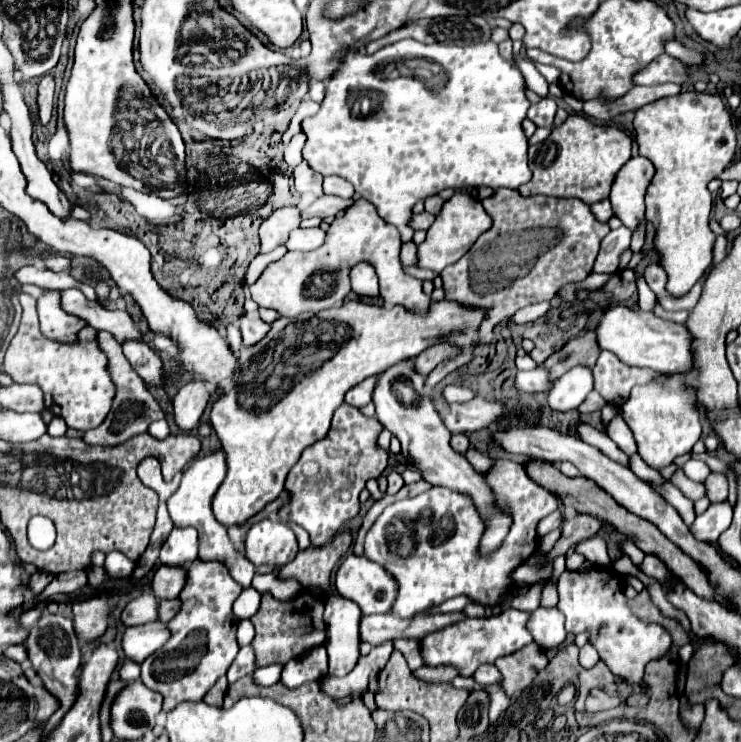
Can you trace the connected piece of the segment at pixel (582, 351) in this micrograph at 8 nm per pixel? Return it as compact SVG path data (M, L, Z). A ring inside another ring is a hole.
M591 330L591 332L585 332L585 334L569 340L559 352L551 354L551 358L547 358L547 362L543 366L551 368L551 376L555 376L555 380L557 380L565 372L569 372L573 366L579 366L579 364L593 366L599 358L599 352L601 352L601 348L597 344L595 330Z

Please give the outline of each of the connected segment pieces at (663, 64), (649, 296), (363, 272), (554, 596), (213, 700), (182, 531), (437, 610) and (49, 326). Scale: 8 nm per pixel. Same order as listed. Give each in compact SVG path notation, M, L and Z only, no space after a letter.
M661 54L643 72L639 72L633 78L633 82L639 86L653 86L653 84L665 84L665 82L673 82L673 84L683 86L685 82L689 82L687 64L673 58L673 56Z
M637 275L638 305L641 310L652 312L656 296L647 285L643 275Z
M359 264L351 270L351 286L353 292L359 296L379 296L379 284L377 284L377 274L371 264Z
M547 582L547 584L543 584L539 606L543 606L543 608L553 608L553 606L557 606L557 602L559 602L557 584L553 584L553 582Z
M221 676L221 678L215 682L215 686L207 692L207 696L205 696L203 702L211 704L211 706L223 706L223 696L225 696L225 692L227 692L227 678Z
M173 528L167 542L161 548L161 564L185 564L193 562L199 556L199 536L197 530L187 528Z
M451 598L451 600L447 600L447 602L443 602L443 604L439 604L439 606L431 608L431 610L427 610L427 614L445 614L445 612L461 612L461 610L463 610L463 606L465 606L467 602L469 602L467 598Z
M45 290L45 294L37 300L41 332L51 340L71 342L77 336L77 330L85 326L85 322L77 316L69 316L59 306L59 292Z

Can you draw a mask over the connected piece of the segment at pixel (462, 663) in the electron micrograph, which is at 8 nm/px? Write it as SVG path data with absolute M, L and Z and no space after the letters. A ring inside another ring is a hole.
M505 610L499 616L471 618L471 624L459 624L427 634L421 640L421 656L427 664L447 664L459 670L459 675L473 676L483 662L495 662L499 656L517 652L519 648L531 644L531 634L527 632L529 612Z

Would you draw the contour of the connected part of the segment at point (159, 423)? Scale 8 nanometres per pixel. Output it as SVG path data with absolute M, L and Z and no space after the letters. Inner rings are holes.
M155 420L155 422L149 424L147 432L149 432L153 438L163 440L163 438L169 436L169 424L167 424L167 420Z

